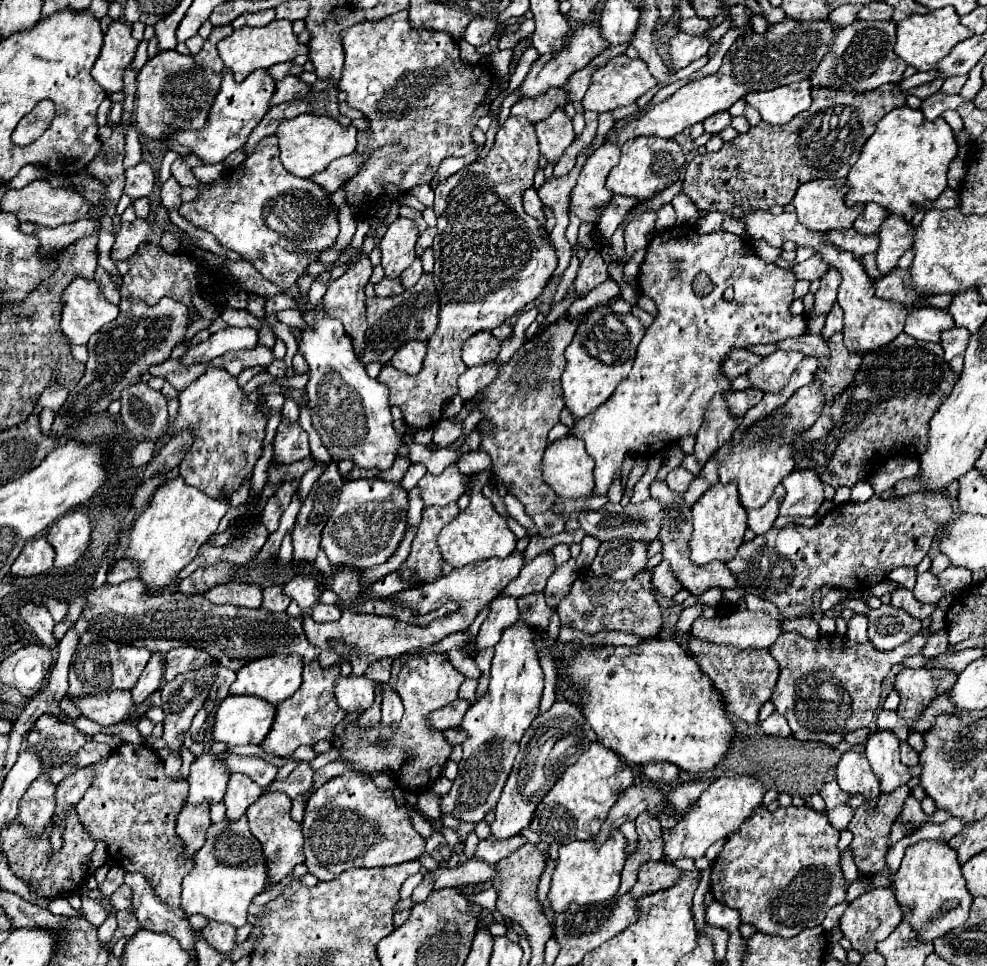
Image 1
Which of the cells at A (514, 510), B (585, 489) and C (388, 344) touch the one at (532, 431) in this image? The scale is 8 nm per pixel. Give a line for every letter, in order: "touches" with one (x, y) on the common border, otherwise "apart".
A: touches (525, 511)
B: touches (542, 474)
C: apart

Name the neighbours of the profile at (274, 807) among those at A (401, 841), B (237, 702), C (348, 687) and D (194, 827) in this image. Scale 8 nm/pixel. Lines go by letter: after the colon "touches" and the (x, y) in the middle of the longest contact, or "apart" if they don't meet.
A: touches (303, 842)
B: apart
C: apart
D: apart

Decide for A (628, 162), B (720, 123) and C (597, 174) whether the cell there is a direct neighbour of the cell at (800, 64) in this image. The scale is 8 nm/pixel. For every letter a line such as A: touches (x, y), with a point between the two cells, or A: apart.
A: touches (648, 136)
B: touches (714, 113)
C: touches (613, 143)

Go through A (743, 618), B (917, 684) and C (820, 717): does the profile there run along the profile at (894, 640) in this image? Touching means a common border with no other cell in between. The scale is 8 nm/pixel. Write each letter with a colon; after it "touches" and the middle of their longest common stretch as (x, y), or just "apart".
A: apart
B: apart
C: touches (896, 647)

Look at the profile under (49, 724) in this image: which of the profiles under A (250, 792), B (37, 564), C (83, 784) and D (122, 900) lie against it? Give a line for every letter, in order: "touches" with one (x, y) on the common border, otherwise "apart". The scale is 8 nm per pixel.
A: apart
B: apart
C: touches (68, 777)
D: apart

